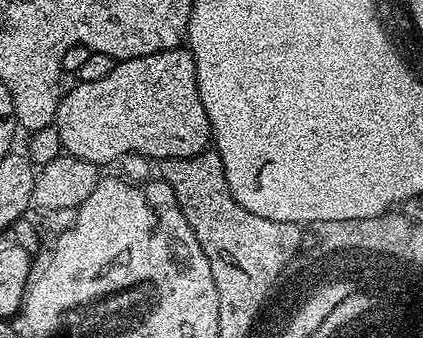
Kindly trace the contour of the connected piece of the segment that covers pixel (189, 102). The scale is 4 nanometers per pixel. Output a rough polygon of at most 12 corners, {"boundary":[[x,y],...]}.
{"boundary":[[185,48],[60,95],[64,153],[98,164],[211,146]]}

